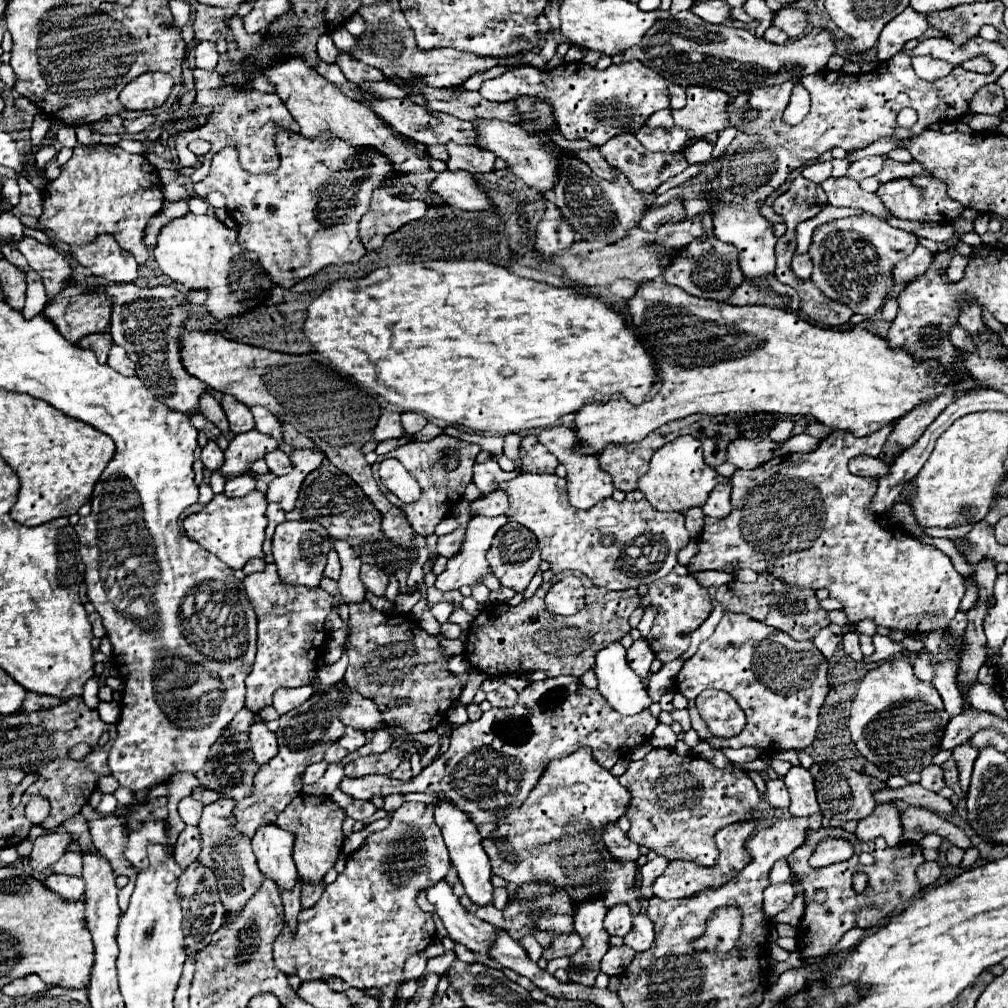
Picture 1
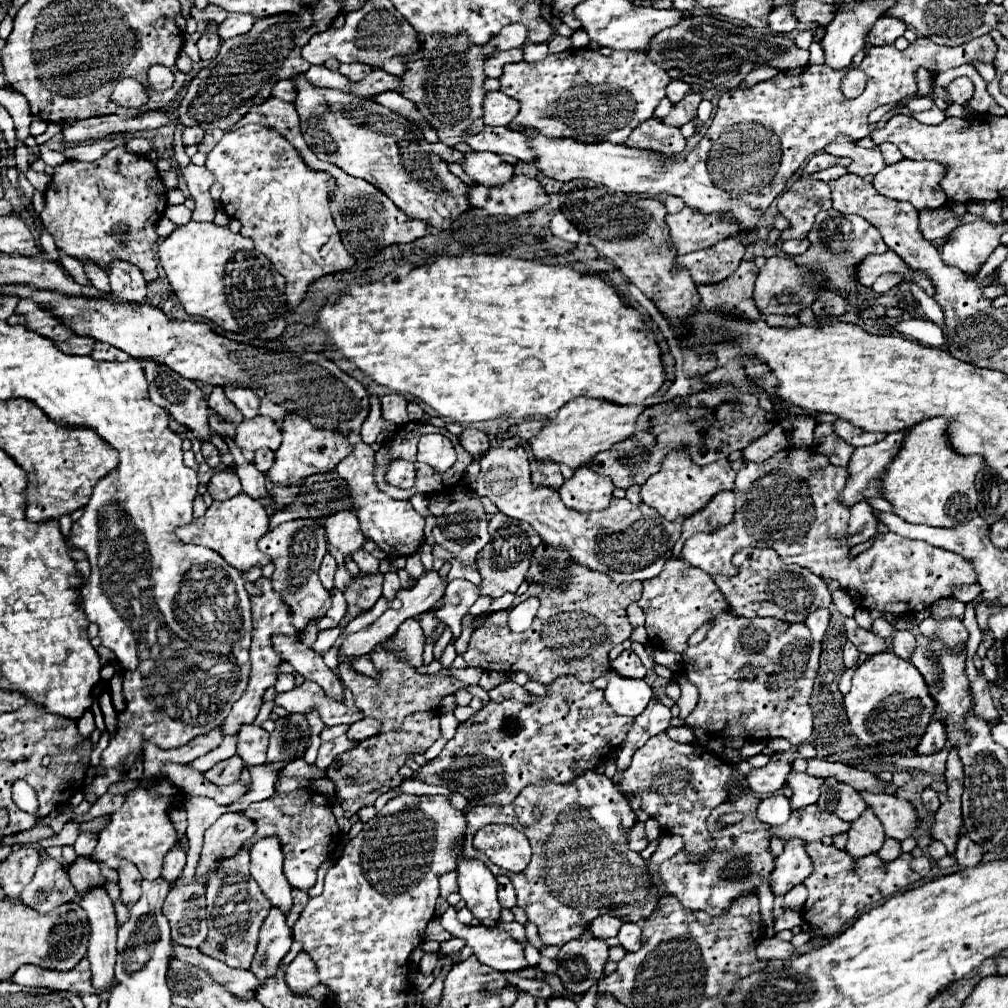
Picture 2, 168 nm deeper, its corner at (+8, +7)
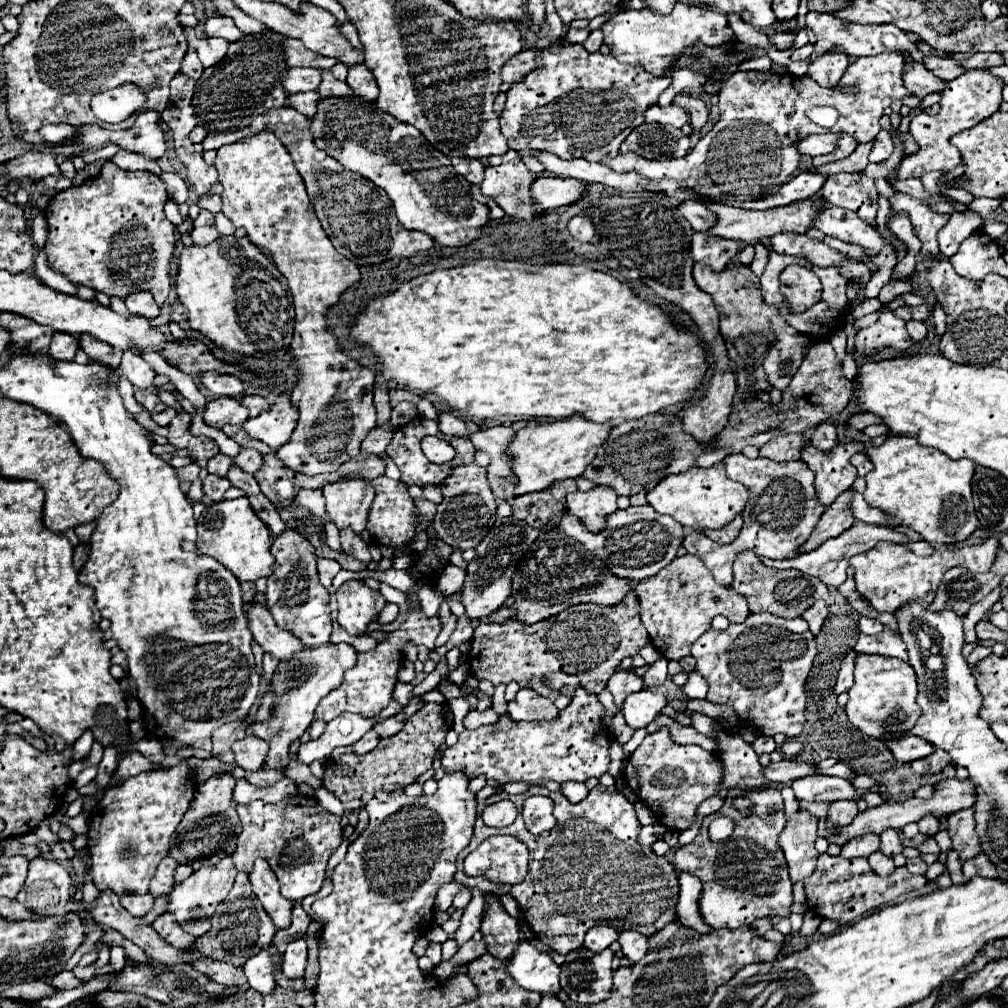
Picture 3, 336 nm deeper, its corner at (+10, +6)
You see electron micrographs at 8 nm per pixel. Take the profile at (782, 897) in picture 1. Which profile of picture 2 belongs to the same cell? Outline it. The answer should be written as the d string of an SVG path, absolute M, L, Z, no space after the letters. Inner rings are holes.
M799 838L787 840L783 854L775 860L775 874L771 874L771 892L775 896L785 896L813 872L813 862L805 852L805 844L807 842Z

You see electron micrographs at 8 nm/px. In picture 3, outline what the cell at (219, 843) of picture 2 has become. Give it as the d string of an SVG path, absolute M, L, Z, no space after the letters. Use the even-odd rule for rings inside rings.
M231 855L221 857L215 865L209 863L209 861L203 861L203 865L191 877L187 877L183 883L175 885L175 889L171 891L166 911L175 914L179 921L187 921L187 919L195 919L195 917L212 917L216 912L217 905L224 901L231 891L235 875L237 875L237 869L233 867ZM199 913L205 913L205 915L199 915Z

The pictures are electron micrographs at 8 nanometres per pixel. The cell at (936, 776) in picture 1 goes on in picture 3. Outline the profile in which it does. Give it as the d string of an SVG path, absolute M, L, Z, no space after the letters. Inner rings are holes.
M925 815L917 821L919 825L919 831L921 833L927 833L927 835L935 835L939 831L939 819L935 815Z

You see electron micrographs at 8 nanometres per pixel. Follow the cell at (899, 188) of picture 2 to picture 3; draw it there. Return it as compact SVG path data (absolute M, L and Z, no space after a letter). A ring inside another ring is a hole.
M971 69L963 73L961 77L953 79L949 87L941 93L941 111L935 117L929 117L927 113L919 113L911 119L909 131L911 135L921 135L921 149L915 155L903 157L901 167L895 171L895 179L907 179L907 177L921 177L925 173L949 173L961 163L961 155L957 147L949 145L949 137L957 131L965 131L967 127L977 125L981 119L987 119L993 115L1001 105L1001 89L1003 83L979 69Z

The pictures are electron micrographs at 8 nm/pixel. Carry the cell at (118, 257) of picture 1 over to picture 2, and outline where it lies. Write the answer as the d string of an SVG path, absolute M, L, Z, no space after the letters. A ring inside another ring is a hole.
M115 262L107 272L111 280L113 294L125 302L143 304L147 300L147 282L137 266L127 266L127 262Z

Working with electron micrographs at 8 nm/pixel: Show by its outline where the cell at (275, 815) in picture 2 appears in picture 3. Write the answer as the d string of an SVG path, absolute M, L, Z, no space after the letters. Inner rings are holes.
M293 797L273 805L251 801L249 805L237 805L237 813L243 827L237 837L237 849L233 853L237 871L251 873L253 861L257 857L263 857L275 871L281 883L283 897L299 901L321 889L327 859L341 843L339 817L323 811L315 799L309 799L307 803L297 803L293 801Z

